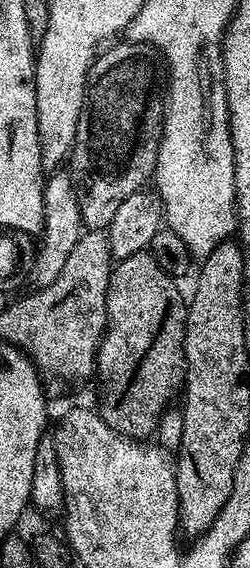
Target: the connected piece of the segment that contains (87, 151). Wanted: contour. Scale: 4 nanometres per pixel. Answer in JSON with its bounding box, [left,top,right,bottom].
[68,42,168,229]

